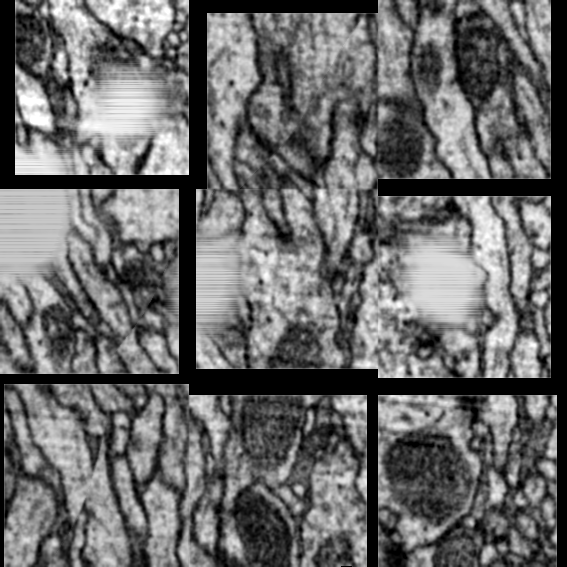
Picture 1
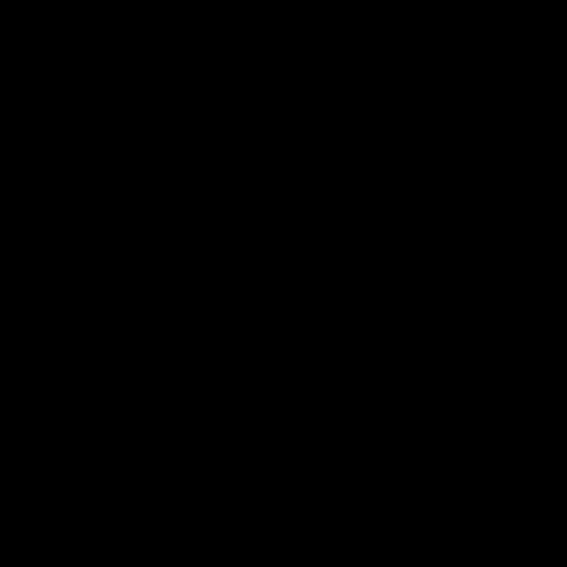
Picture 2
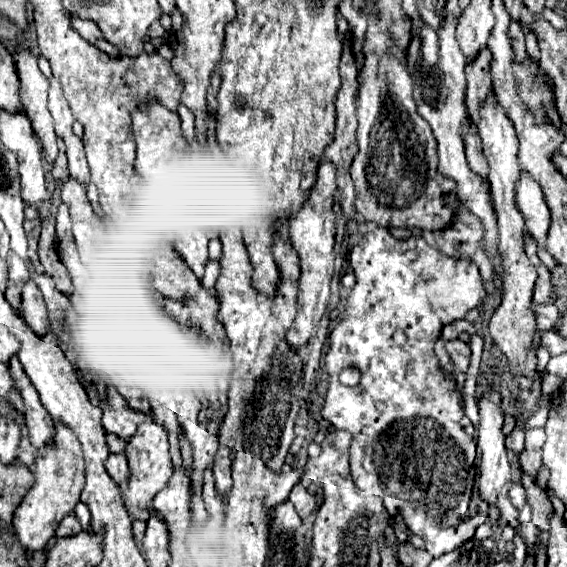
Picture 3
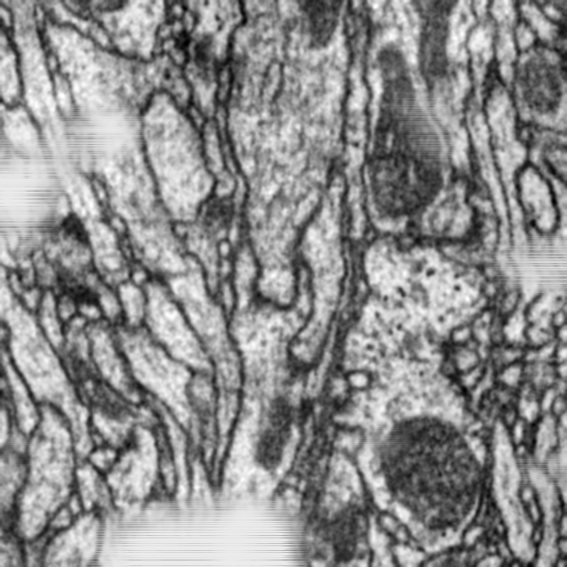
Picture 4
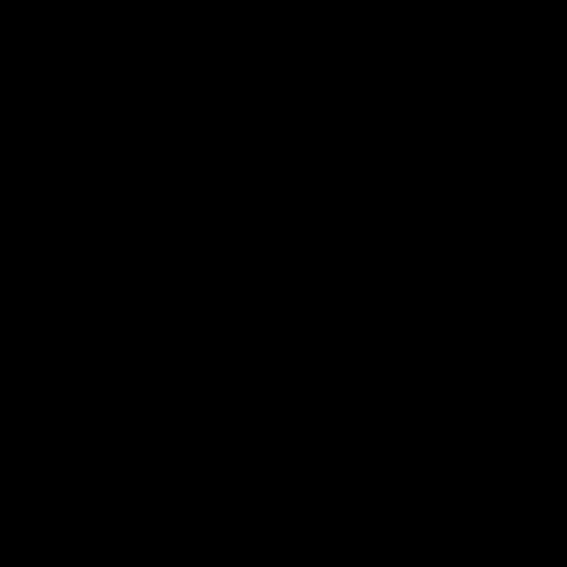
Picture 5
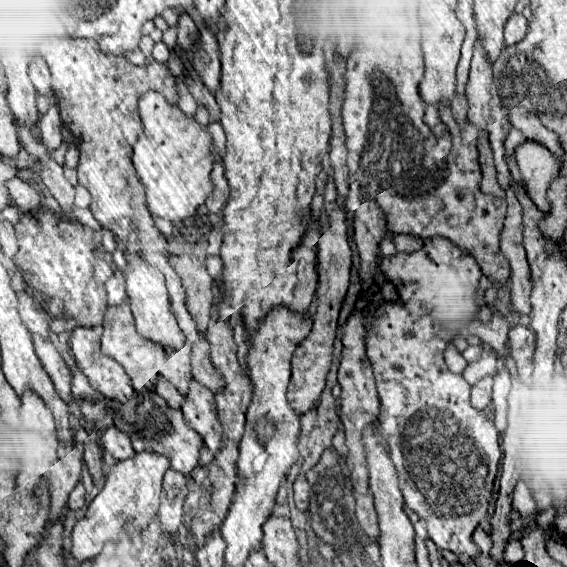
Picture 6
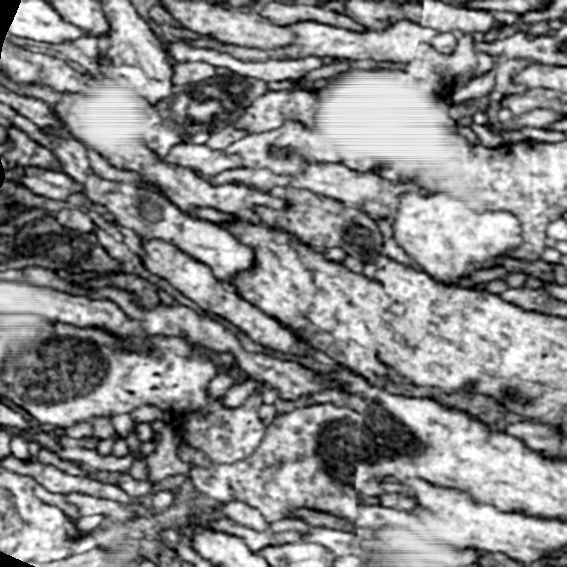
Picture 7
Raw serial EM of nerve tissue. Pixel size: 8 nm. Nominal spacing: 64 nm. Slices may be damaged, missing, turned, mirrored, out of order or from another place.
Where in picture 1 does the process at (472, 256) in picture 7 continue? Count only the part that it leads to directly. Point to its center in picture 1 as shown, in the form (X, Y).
(148, 203)

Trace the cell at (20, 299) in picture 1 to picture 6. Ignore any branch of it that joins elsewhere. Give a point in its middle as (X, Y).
(60, 375)

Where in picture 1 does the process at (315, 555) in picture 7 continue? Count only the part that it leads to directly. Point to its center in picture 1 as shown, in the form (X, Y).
(539, 225)

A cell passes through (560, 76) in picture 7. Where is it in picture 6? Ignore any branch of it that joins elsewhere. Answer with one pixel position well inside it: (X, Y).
(0, 119)

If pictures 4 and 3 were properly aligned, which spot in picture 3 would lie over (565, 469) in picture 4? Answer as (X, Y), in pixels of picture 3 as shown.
(555, 465)

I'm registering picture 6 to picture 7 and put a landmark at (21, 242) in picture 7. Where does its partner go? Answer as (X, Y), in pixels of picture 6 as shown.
(340, 539)

